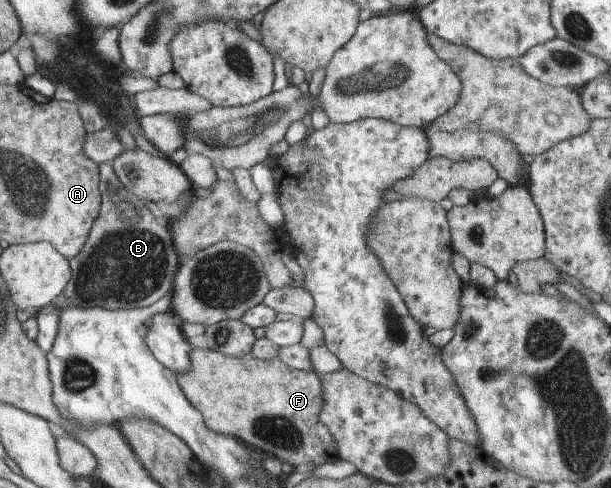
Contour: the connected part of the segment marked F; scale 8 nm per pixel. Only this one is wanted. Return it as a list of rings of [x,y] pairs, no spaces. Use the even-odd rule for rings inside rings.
[[[210,346],[205,349],[192,349],[191,361],[193,369],[177,377],[185,395],[202,411],[205,421],[213,431],[232,435],[250,447],[260,448],[266,454],[274,455],[283,463],[290,463],[292,466],[314,464],[316,467],[339,459],[335,438],[329,426],[321,419],[325,408],[325,388],[322,378],[315,372],[295,369],[280,358],[263,361],[252,354],[237,357],[224,354]]]

